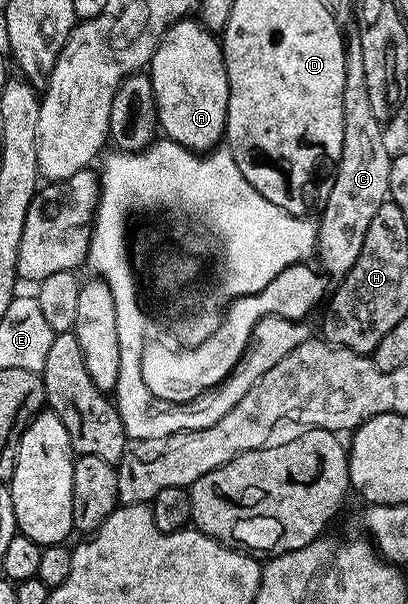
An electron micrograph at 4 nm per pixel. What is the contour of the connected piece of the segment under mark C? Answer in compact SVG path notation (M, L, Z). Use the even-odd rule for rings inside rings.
M357 35L351 36L346 41L346 74L344 75L344 147L342 148L342 157L336 162L338 174L334 177L334 182L330 185L330 194L326 197L326 206L322 209L322 218L317 218L318 226L318 248L316 250L316 261L322 264L322 269L326 273L331 273L334 279L341 279L345 273L352 267L352 263L356 263L356 259L360 255L360 247L364 247L364 235L368 232L368 223L372 223L372 215L376 215L376 207L380 207L380 203L384 203L390 196L390 184L388 183L388 171L390 170L390 162L392 160L392 152L386 146L386 137L382 134L384 129L383 122L376 119L376 115L372 115L372 106L368 100L368 82L364 75L364 55L360 51L360 39Z

